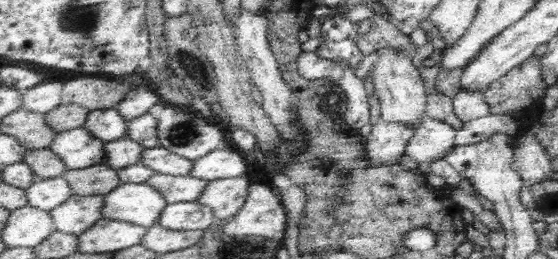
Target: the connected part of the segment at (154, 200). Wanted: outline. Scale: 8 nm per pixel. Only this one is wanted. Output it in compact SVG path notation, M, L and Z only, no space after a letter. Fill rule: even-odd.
M122 183L105 196L104 218L120 219L149 229L157 225L168 202L150 183Z

